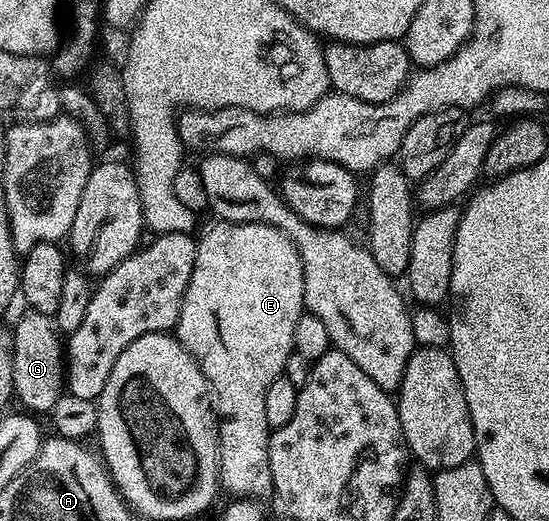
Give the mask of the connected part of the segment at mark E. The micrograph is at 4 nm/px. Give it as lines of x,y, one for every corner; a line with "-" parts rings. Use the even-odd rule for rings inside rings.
214,223
203,237
197,238
198,250
196,251
196,263
192,271
192,279
188,279
188,287
184,291
182,310
178,316
176,336
179,343
194,356
199,367
204,371
206,380
210,382
213,400
216,402
216,413
220,418
218,422
218,479
223,490
226,489
235,498
249,497
251,499
263,499
274,493
272,483
272,471
268,463
268,447
270,446
271,428
264,412
264,394
268,387
278,377
283,376
288,363
288,355
294,352
294,332
296,323
301,319
304,312
304,267
300,255
296,251
294,241
288,239
280,229
274,225
240,225
237,223

